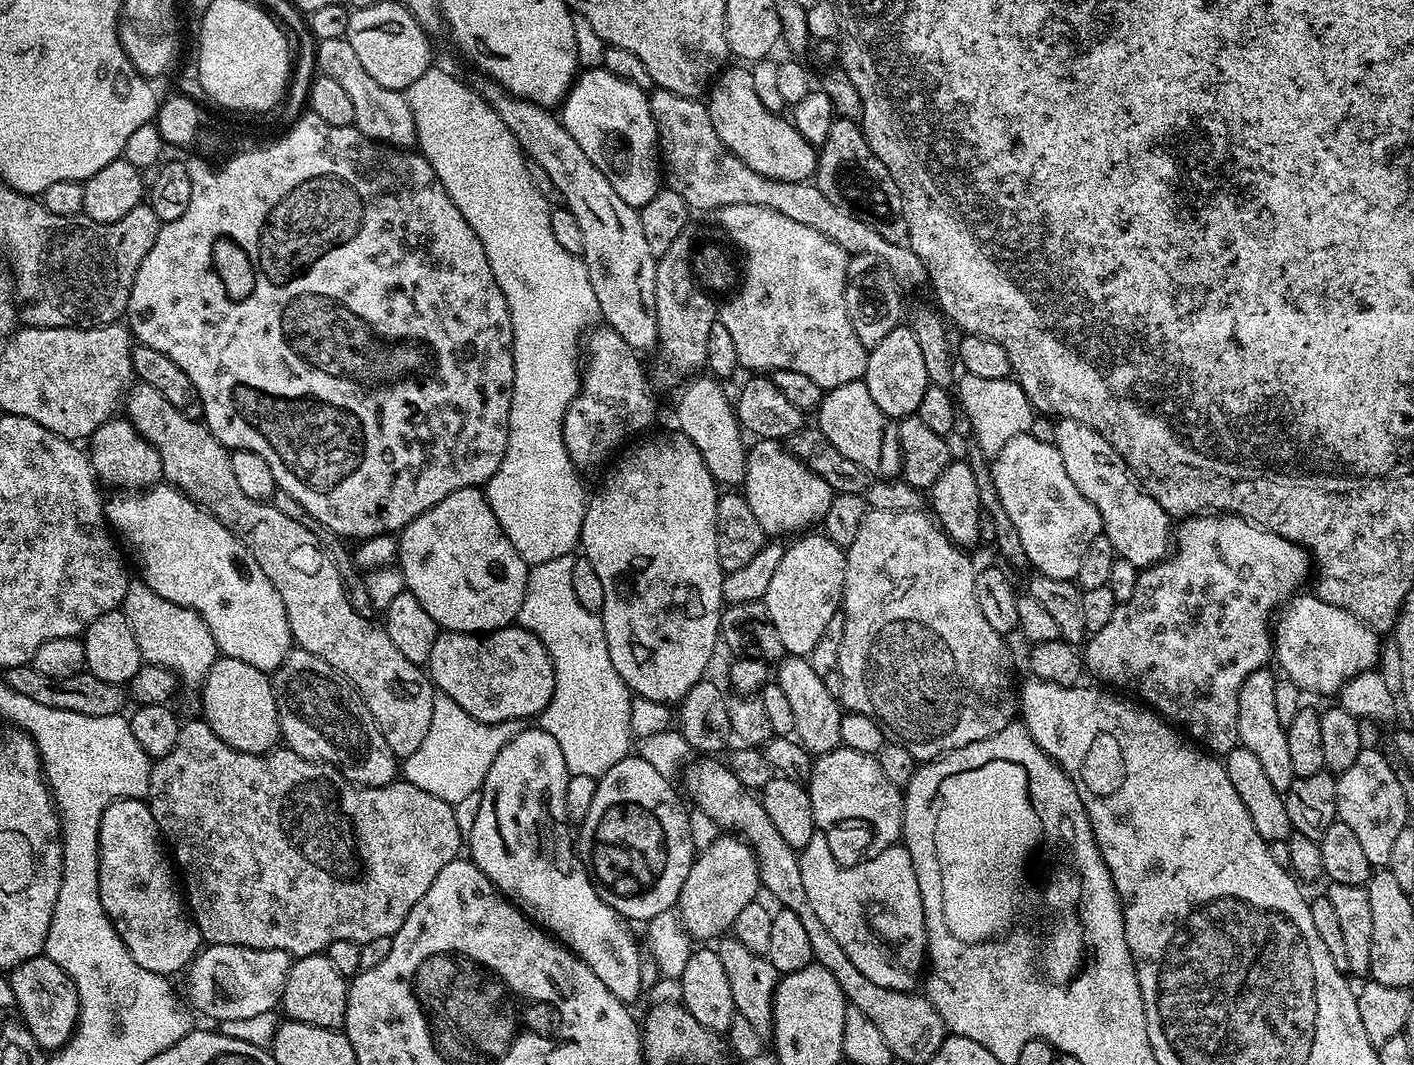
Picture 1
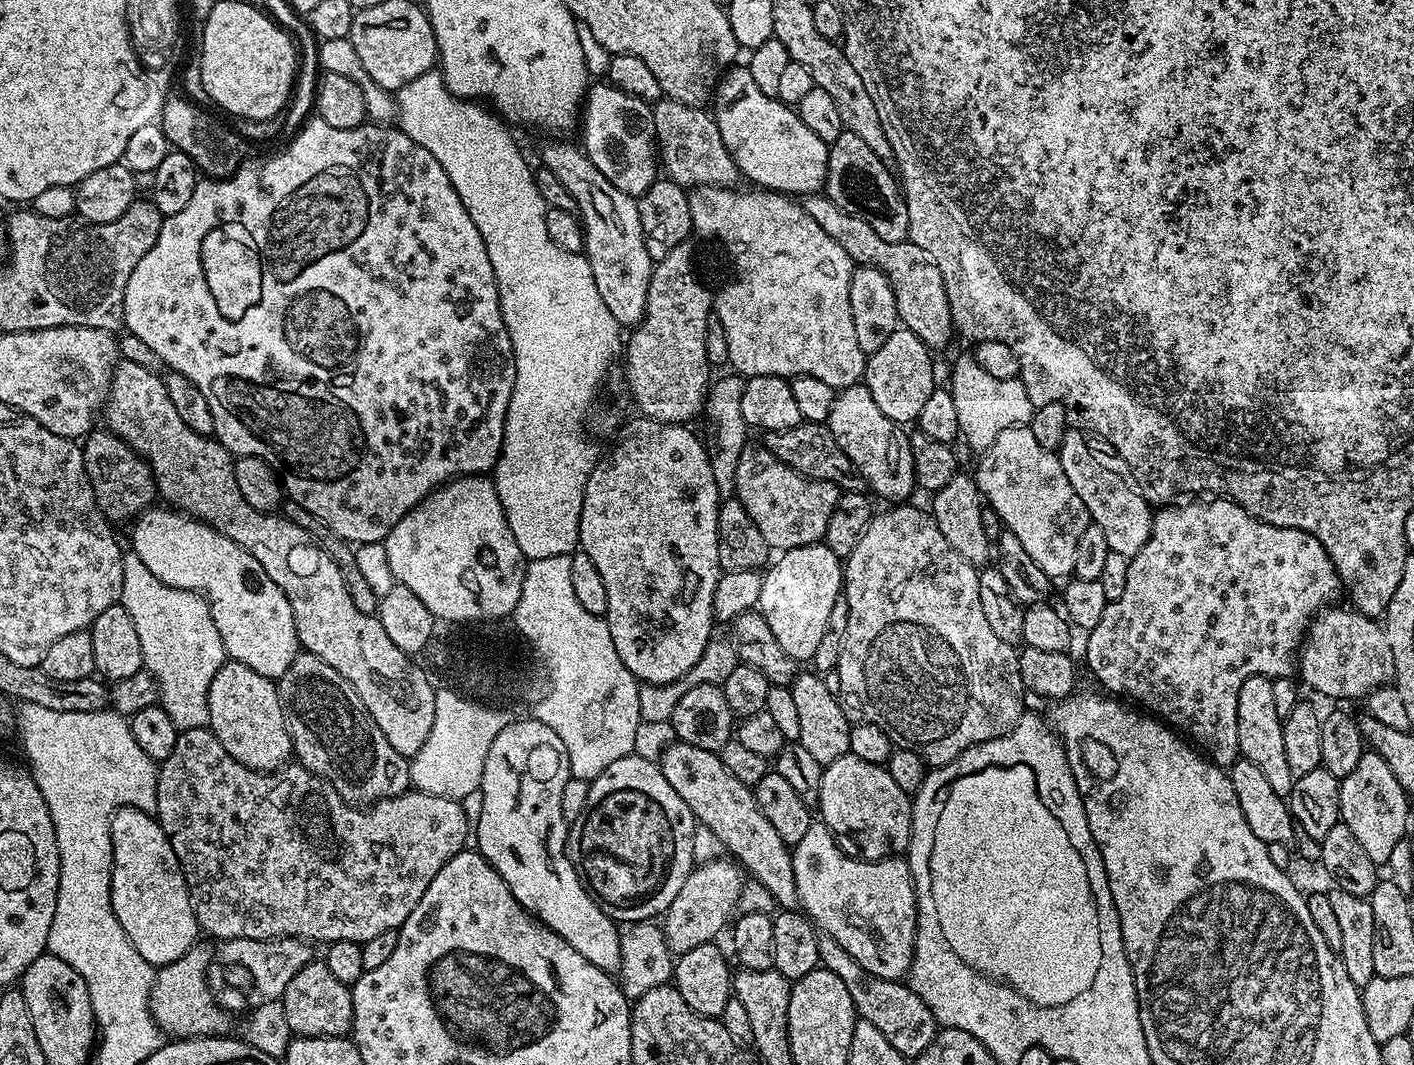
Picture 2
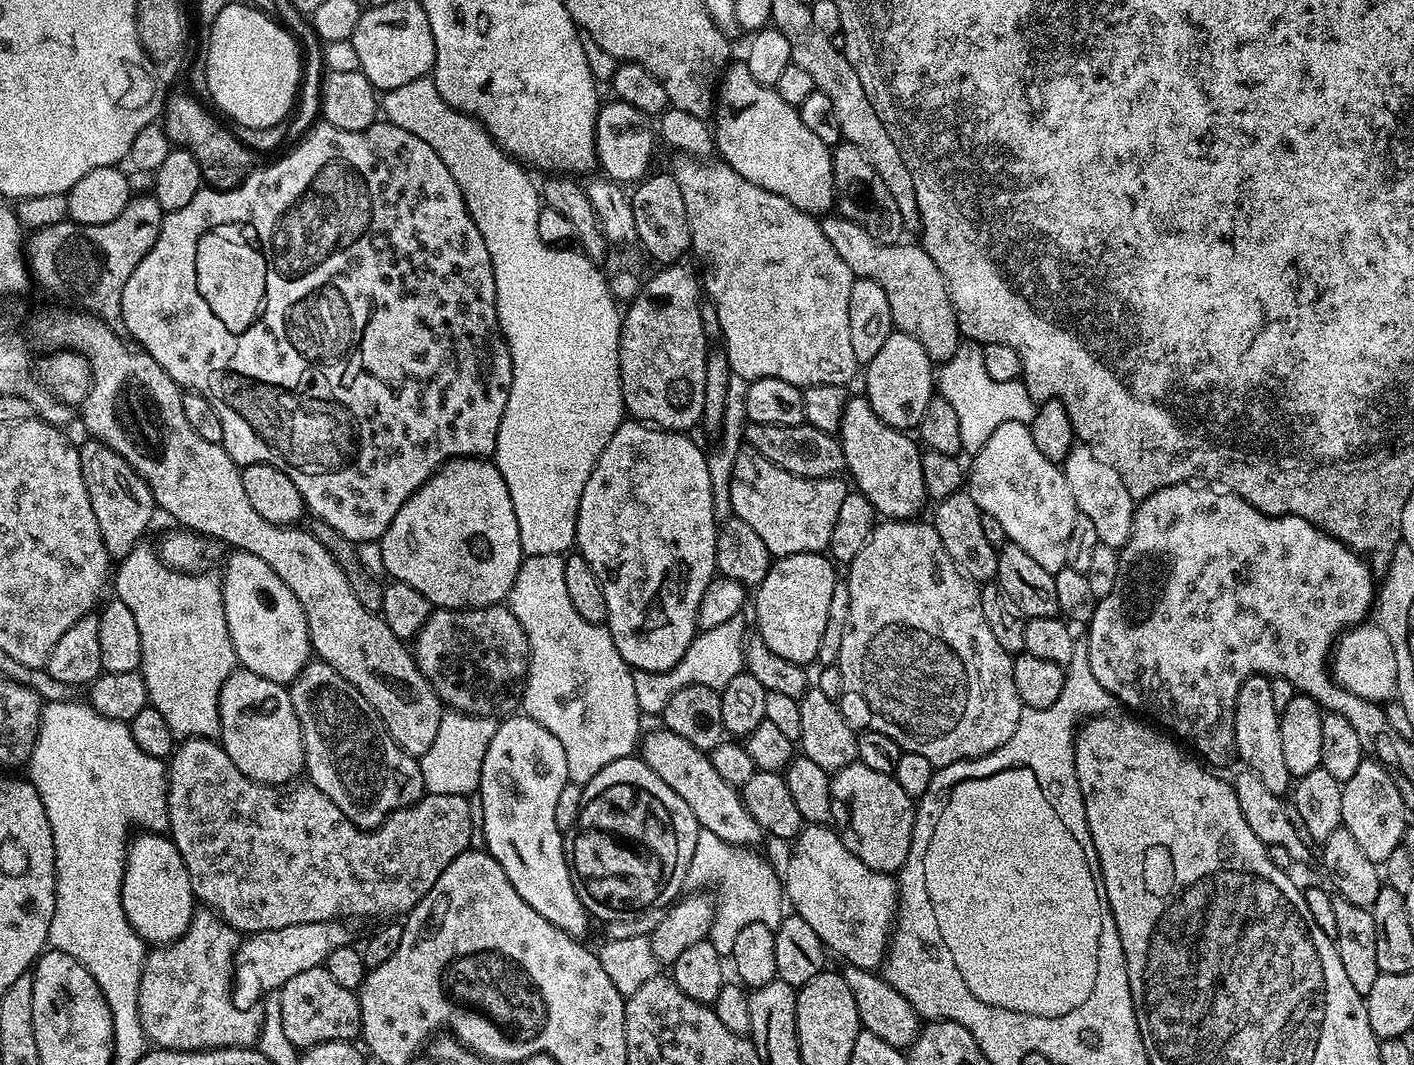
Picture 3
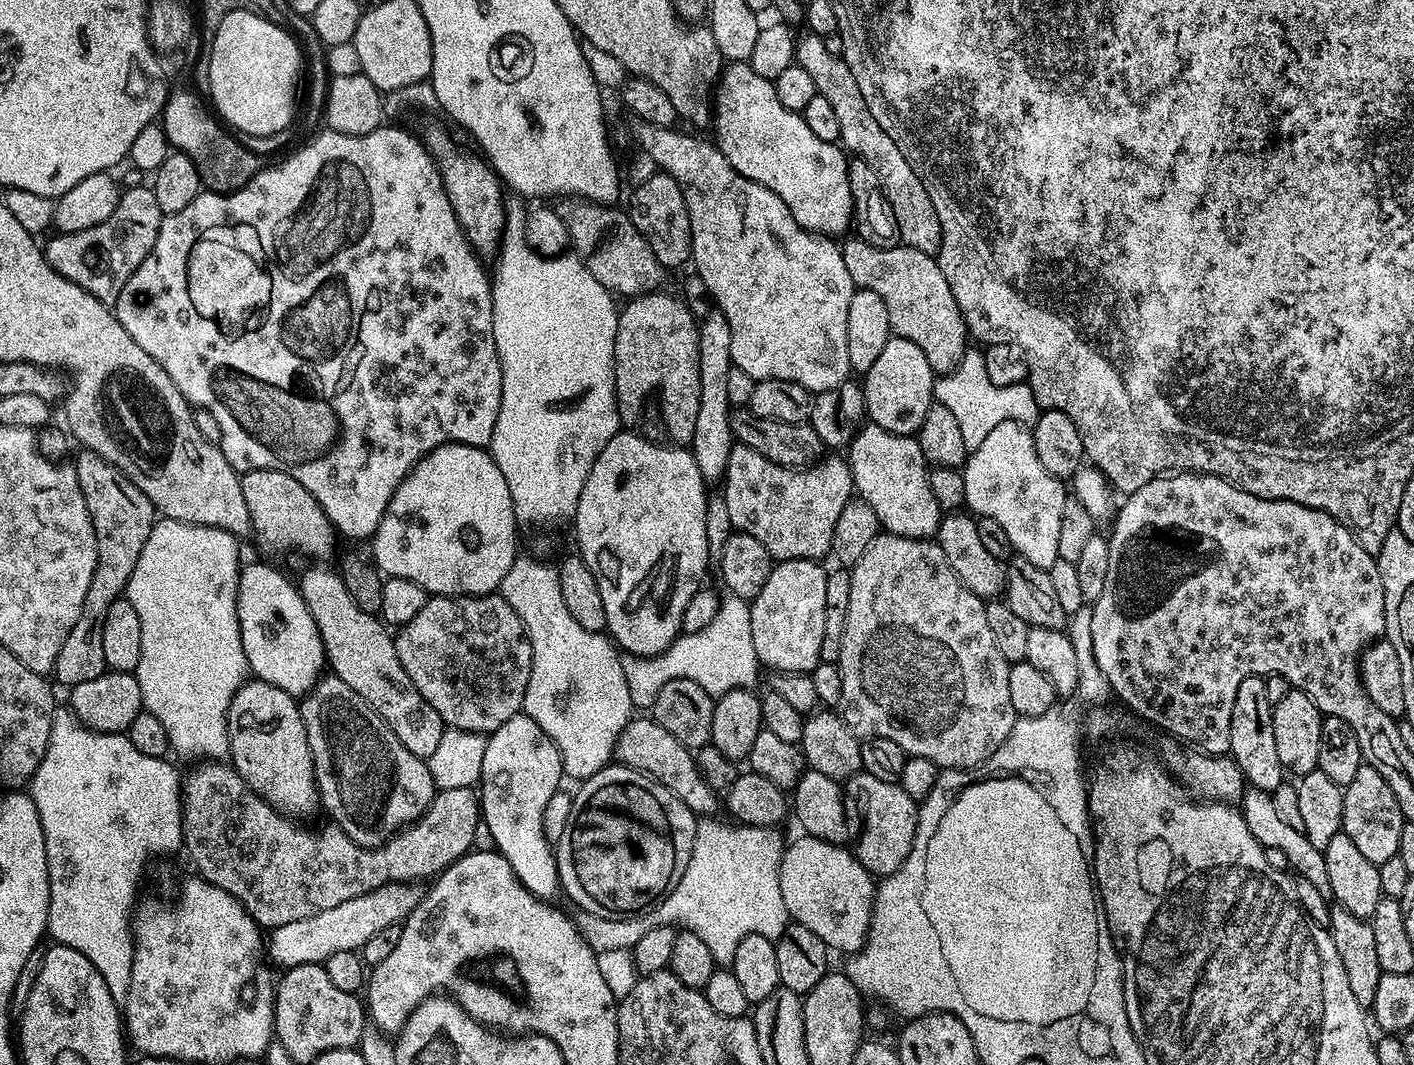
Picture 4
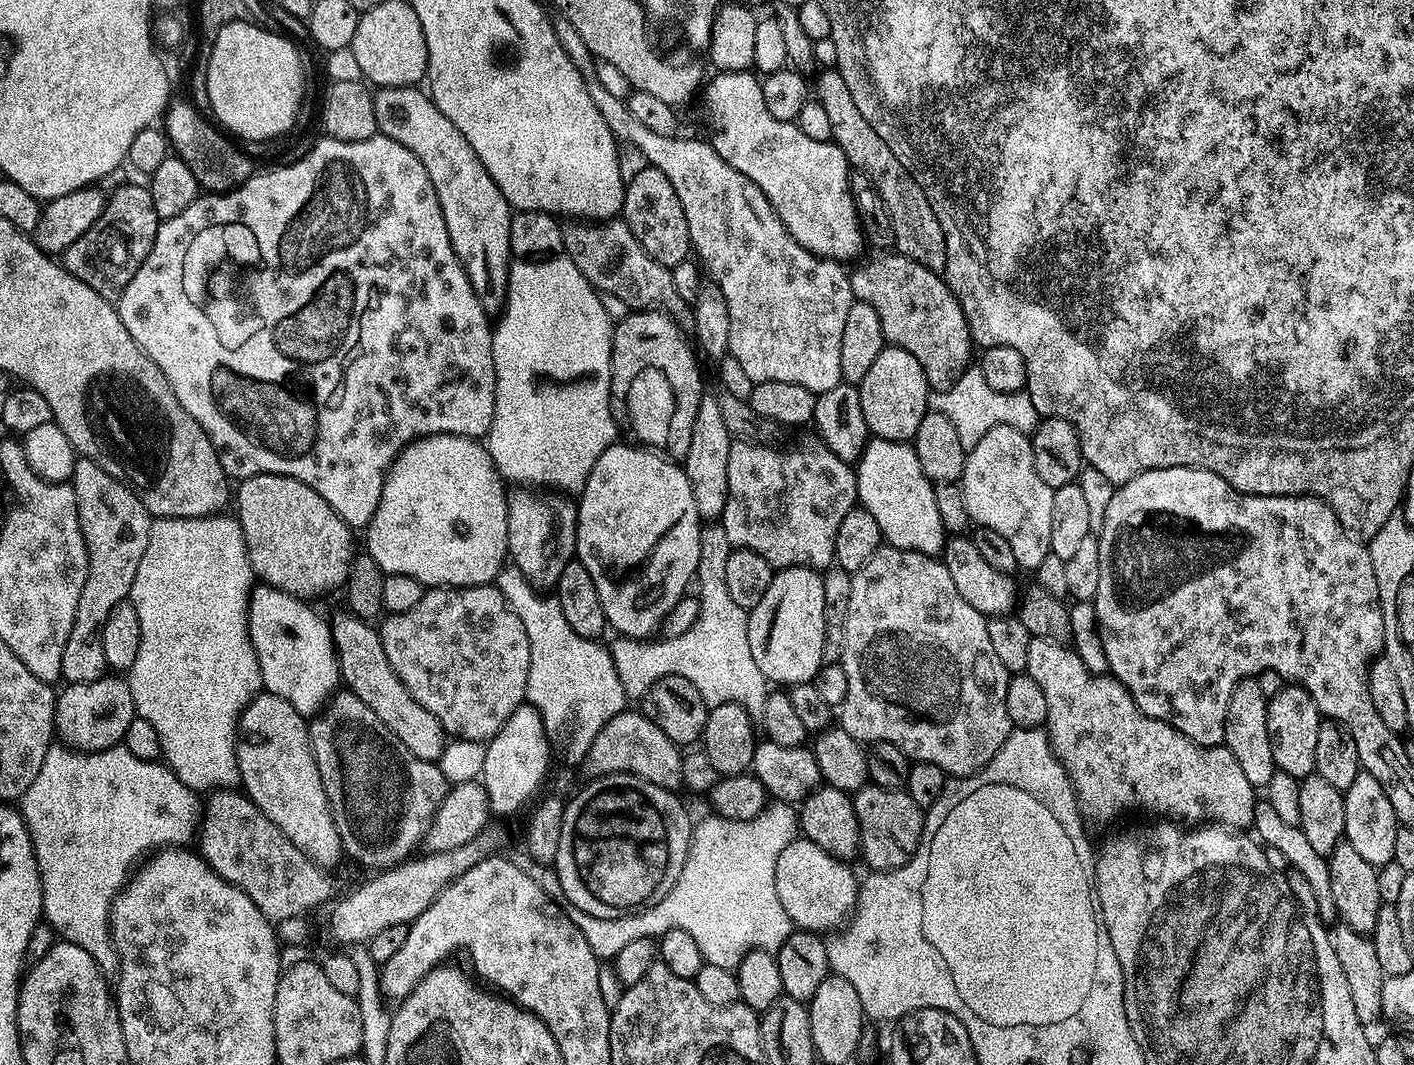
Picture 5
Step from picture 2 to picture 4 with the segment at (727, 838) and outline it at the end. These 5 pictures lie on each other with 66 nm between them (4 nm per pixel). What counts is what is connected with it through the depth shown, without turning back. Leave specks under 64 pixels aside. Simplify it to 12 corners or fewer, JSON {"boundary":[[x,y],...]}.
{"boundary":[[651,718],[628,721],[615,763],[666,786],[697,817],[718,808],[695,755]]}

